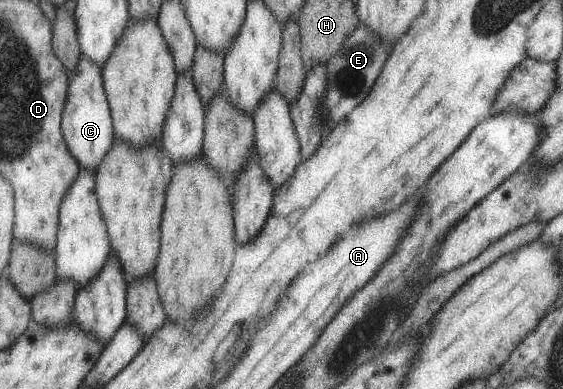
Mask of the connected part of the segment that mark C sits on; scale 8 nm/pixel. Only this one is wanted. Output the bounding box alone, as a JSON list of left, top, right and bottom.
[60,57,116,171]

